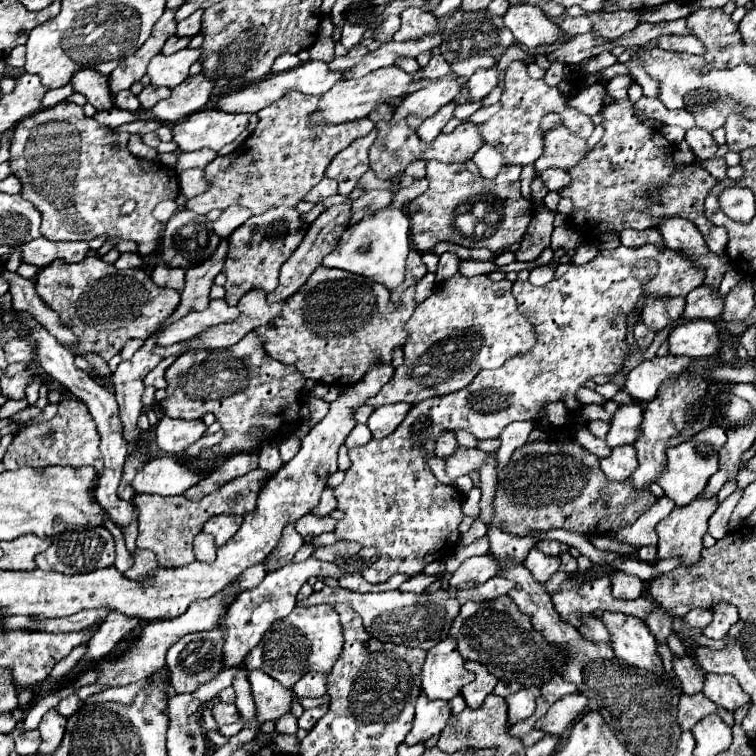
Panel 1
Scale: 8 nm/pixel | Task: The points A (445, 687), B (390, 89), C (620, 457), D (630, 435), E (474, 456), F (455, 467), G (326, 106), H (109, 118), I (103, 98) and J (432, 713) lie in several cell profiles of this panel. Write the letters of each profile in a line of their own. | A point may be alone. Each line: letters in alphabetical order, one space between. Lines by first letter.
A
B G
C
D
E F
H
I
J

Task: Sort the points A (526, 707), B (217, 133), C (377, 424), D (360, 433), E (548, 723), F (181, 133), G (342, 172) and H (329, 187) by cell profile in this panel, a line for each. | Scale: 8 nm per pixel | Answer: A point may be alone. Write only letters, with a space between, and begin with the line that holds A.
A
B F
C
D
E
G
H

